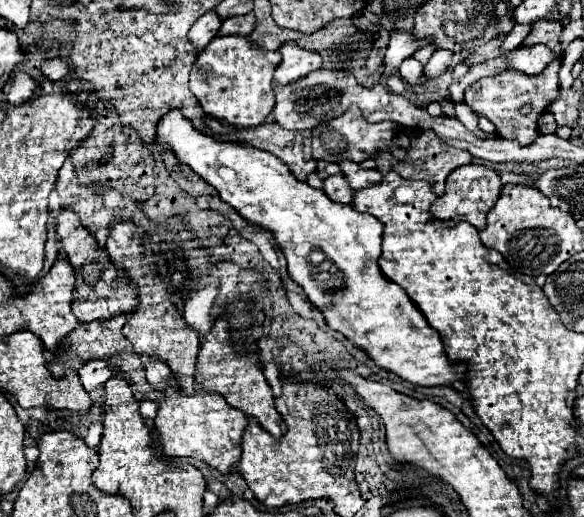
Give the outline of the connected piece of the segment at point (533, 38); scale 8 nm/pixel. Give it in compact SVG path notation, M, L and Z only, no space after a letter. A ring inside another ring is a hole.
M537 20L533 22L531 32L525 36L521 46L531 46L531 44L545 44L549 50L555 50L555 54L563 56L563 46L561 46L561 34L563 26L557 20Z

